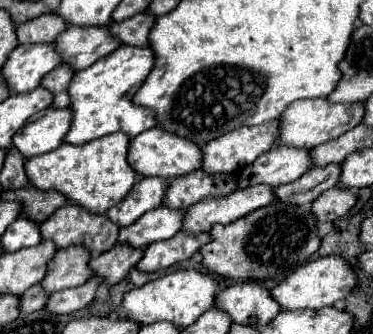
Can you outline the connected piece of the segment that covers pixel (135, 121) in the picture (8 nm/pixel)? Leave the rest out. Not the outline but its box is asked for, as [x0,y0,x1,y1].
[65,46,155,144]

